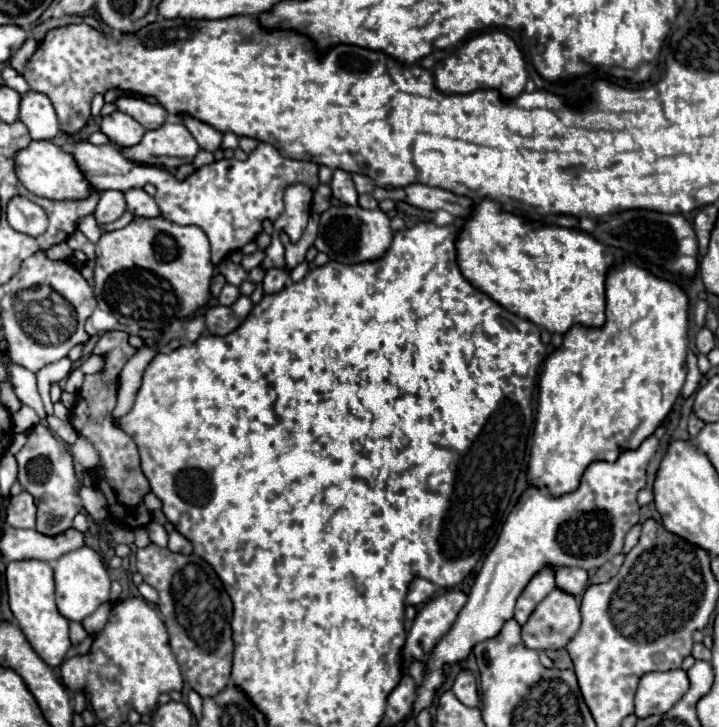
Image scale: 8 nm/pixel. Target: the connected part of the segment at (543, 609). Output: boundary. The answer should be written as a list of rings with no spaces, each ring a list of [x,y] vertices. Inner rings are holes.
[[[554,588],[522,626],[522,642],[534,650],[564,648],[580,628],[580,608],[574,596]]]

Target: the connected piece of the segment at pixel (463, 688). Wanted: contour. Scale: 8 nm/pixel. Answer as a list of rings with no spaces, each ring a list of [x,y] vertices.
[[[460,670],[458,672],[458,676],[454,680],[454,686],[452,686],[452,692],[466,706],[478,706],[480,704],[478,686],[476,686],[476,680],[474,680],[470,670]]]

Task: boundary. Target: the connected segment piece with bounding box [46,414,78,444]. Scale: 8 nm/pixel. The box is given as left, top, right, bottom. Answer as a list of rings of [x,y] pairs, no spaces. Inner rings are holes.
[[[54,414],[46,416],[46,422],[48,422],[48,428],[50,428],[54,434],[58,434],[66,444],[74,444],[74,442],[76,442],[78,434],[76,434],[76,430],[72,428],[70,422],[60,420],[60,418],[56,418]]]

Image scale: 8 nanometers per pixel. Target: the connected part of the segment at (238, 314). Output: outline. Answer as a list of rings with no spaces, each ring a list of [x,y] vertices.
[[[240,296],[228,308],[226,306],[208,308],[208,312],[206,312],[208,332],[216,334],[216,336],[224,336],[224,334],[236,330],[236,326],[240,326],[240,322],[244,322],[244,318],[248,316],[250,310],[252,310],[250,296]]]

